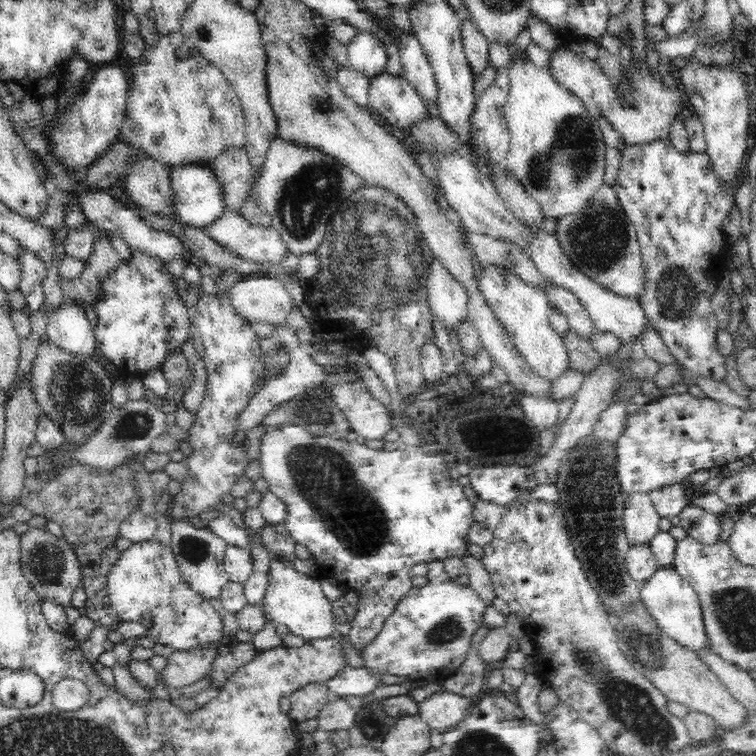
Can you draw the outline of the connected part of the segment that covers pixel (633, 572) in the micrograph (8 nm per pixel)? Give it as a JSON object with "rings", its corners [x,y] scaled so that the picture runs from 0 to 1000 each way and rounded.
{"rings":[[[857,720],[835,722],[827,741],[829,757],[845,778],[873,754]]]}

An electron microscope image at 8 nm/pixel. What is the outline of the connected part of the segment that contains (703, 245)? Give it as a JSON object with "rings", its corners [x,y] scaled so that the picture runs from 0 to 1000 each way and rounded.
{"rings":[[[885,184],[824,194],[821,204],[821,220],[810,250],[843,306],[843,320],[849,332],[856,374],[844,398],[897,481],[918,496],[956,504],[962,495],[960,472],[948,462],[951,434],[940,394],[956,360],[963,356],[960,327],[964,319],[955,300],[962,284],[972,278],[972,254],[950,242],[934,202],[901,204]]]}

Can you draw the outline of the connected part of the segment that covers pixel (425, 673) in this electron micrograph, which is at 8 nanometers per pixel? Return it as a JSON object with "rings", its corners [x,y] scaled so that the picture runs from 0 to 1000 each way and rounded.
{"rings":[[[586,742],[566,745],[563,761],[566,772],[545,778],[516,812],[503,839],[476,861],[483,881],[493,890],[585,902],[619,870],[624,844],[639,824],[646,800],[620,775],[599,770]]]}

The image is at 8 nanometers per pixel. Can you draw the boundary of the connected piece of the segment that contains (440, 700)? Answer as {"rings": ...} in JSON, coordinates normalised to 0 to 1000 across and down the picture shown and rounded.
{"rings":[[[585,915],[556,929],[556,950],[575,968],[595,968],[598,962],[614,955],[631,926],[606,918]]]}

